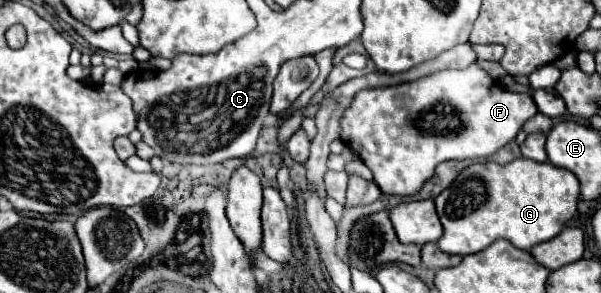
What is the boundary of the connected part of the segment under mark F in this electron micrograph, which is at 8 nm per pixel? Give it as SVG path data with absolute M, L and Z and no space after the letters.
M472 63L468 69L438 71L412 83L360 91L342 117L340 139L346 141L358 157L362 157L382 193L412 197L424 187L428 179L432 179L438 163L450 159L482 159L494 155L506 143L516 139L520 127L534 113L536 105L528 93L512 93L504 89L486 71Z

